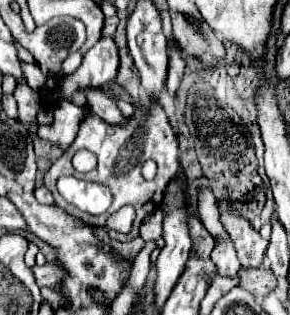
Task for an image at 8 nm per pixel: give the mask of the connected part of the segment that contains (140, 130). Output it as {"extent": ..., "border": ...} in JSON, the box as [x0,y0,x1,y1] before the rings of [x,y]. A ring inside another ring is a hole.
{"extent":[45,100,179,242],"border":[[[141,100],[139,106],[135,108],[135,114],[129,116],[127,124],[125,126],[111,126],[107,122],[103,122],[97,114],[87,114],[87,118],[81,122],[79,126],[79,132],[77,132],[77,138],[75,142],[69,146],[69,150],[51,166],[51,170],[45,174],[45,186],[55,194],[55,202],[57,206],[61,206],[65,212],[69,214],[75,214],[77,218],[81,218],[83,222],[87,222],[89,226],[105,226],[107,218],[117,212],[121,206],[125,204],[131,204],[139,216],[135,218],[133,222],[133,228],[129,234],[121,234],[121,232],[115,232],[115,230],[109,230],[109,238],[111,240],[117,240],[117,242],[129,242],[133,238],[139,236],[139,226],[141,226],[141,220],[155,212],[161,202],[163,202],[163,194],[165,194],[165,188],[167,188],[167,182],[171,180],[171,174],[175,174],[179,170],[179,142],[177,142],[177,132],[173,130],[173,126],[169,124],[169,118],[161,106],[161,102],[157,100]],[[77,150],[93,150],[95,156],[97,156],[97,168],[87,172],[87,174],[79,174],[73,164],[71,164],[71,158]],[[145,160],[155,160],[159,170],[157,170],[157,176],[147,182],[143,176],[141,176],[141,166]],[[59,176],[75,176],[75,178],[81,178],[81,180],[91,180],[91,182],[99,182],[99,184],[105,184],[113,190],[113,204],[111,208],[101,214],[101,216],[89,216],[81,210],[77,210],[73,204],[69,204],[55,188],[55,182]]]}

